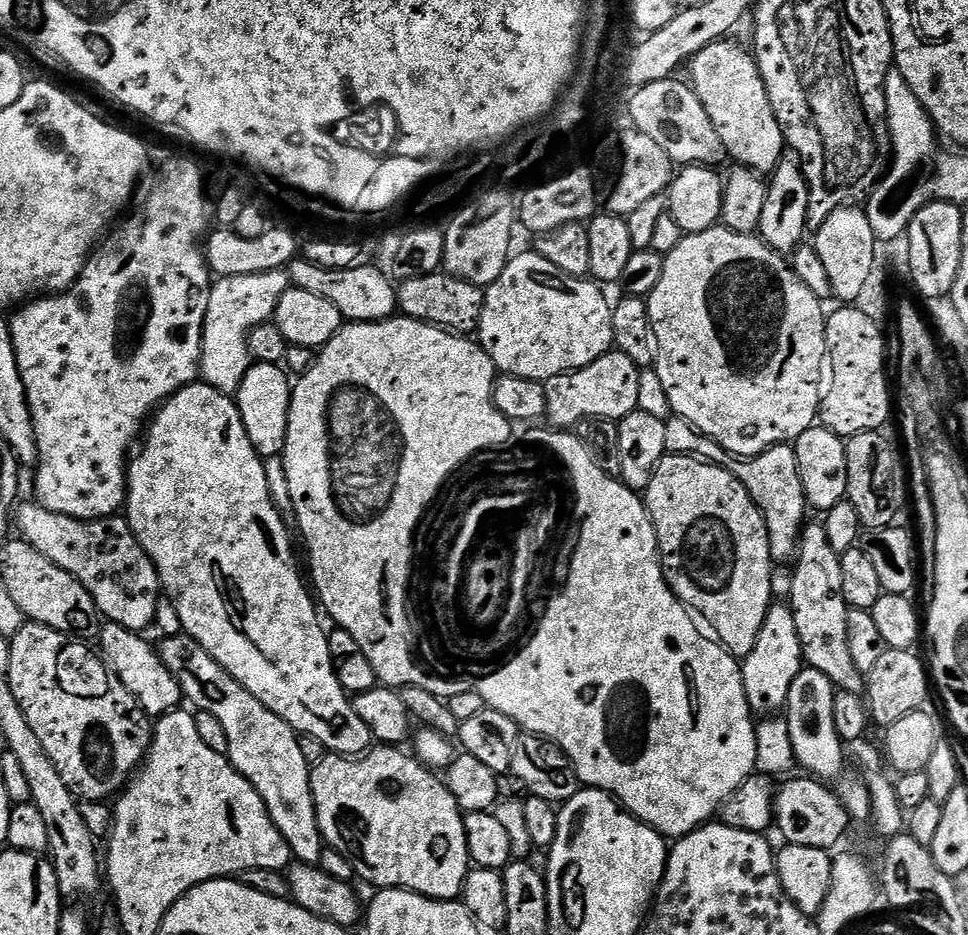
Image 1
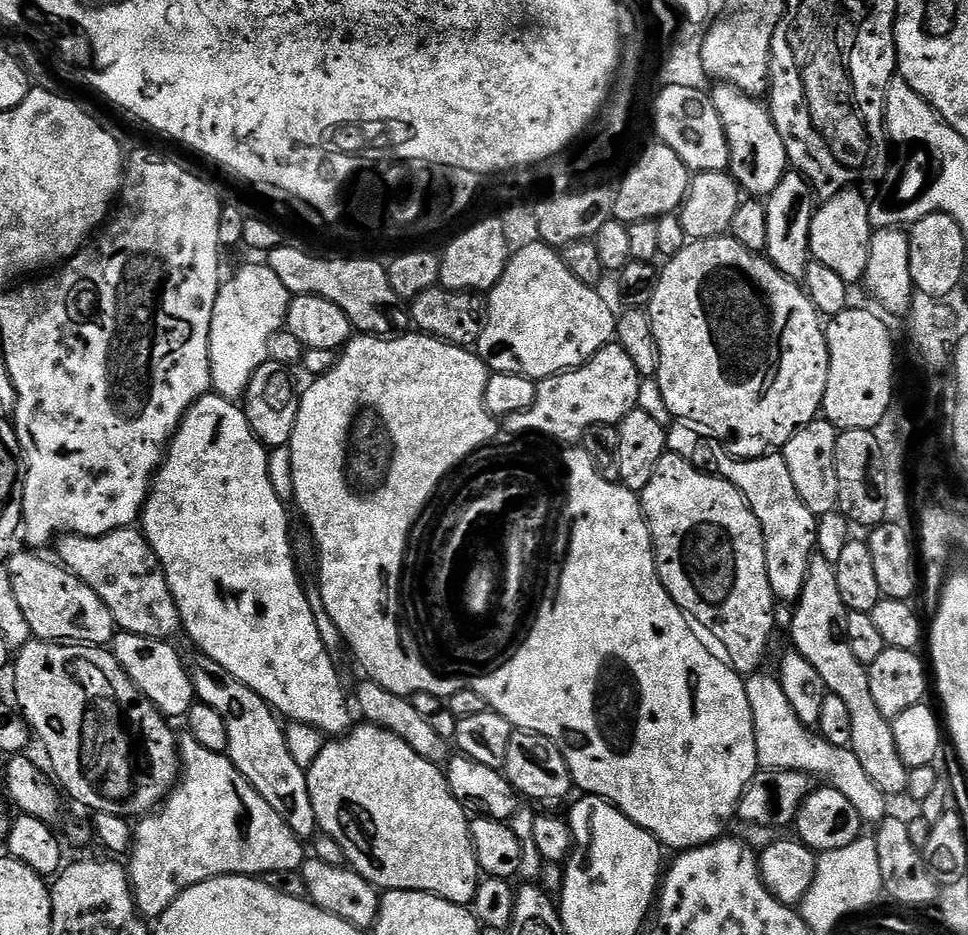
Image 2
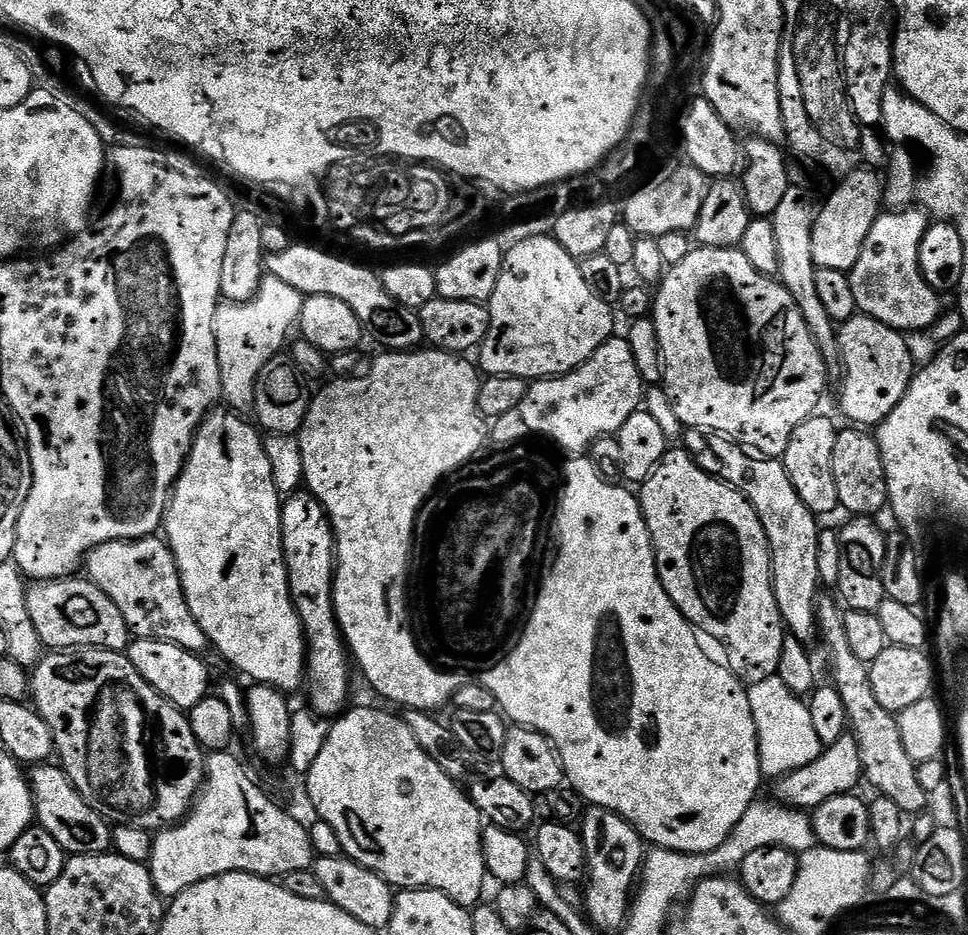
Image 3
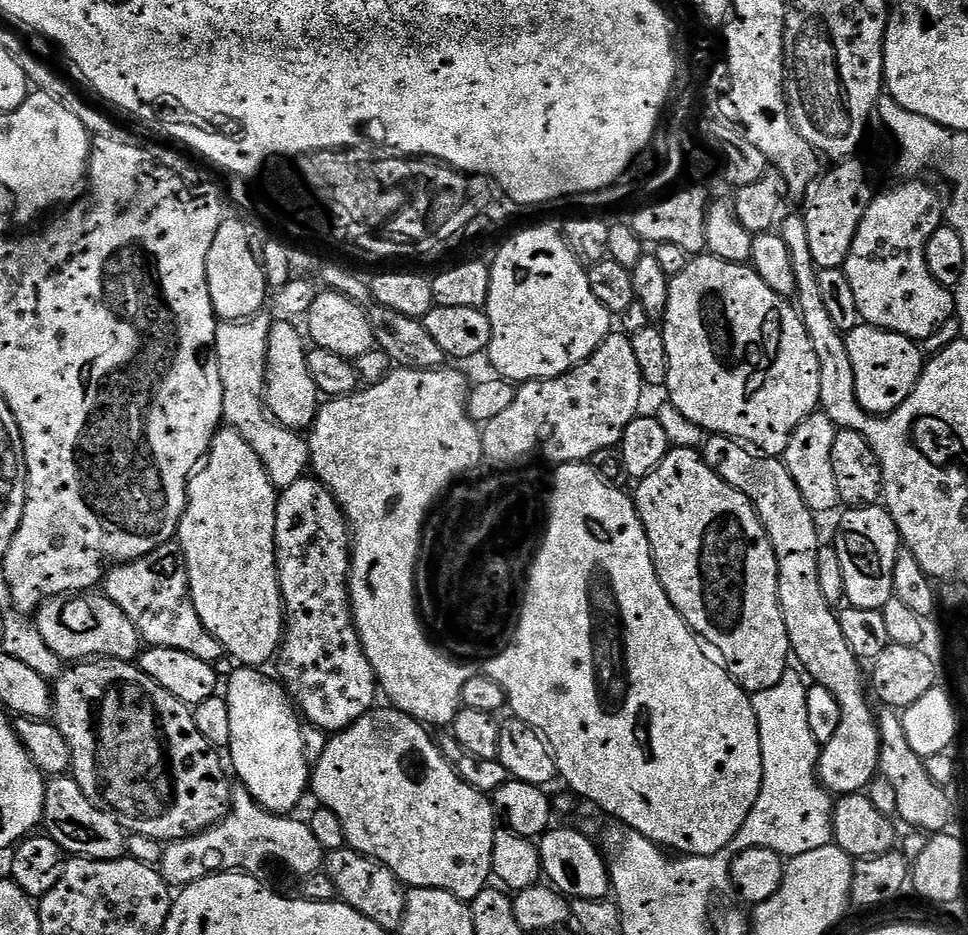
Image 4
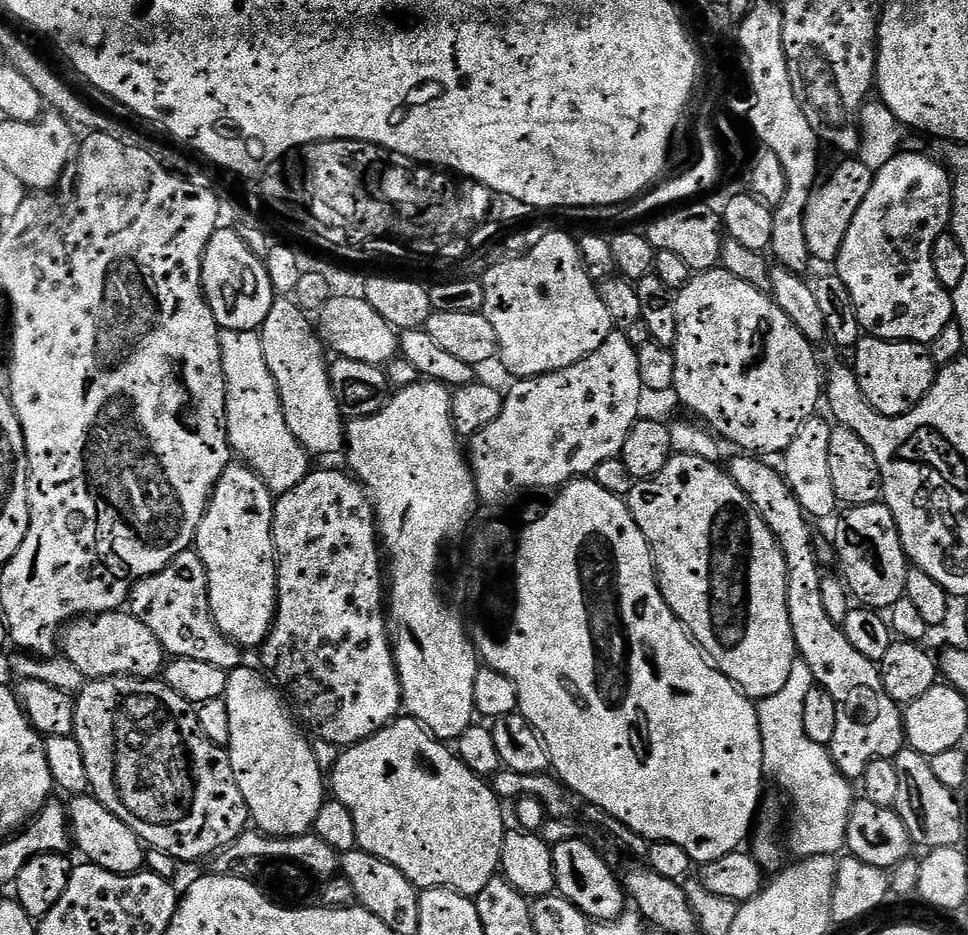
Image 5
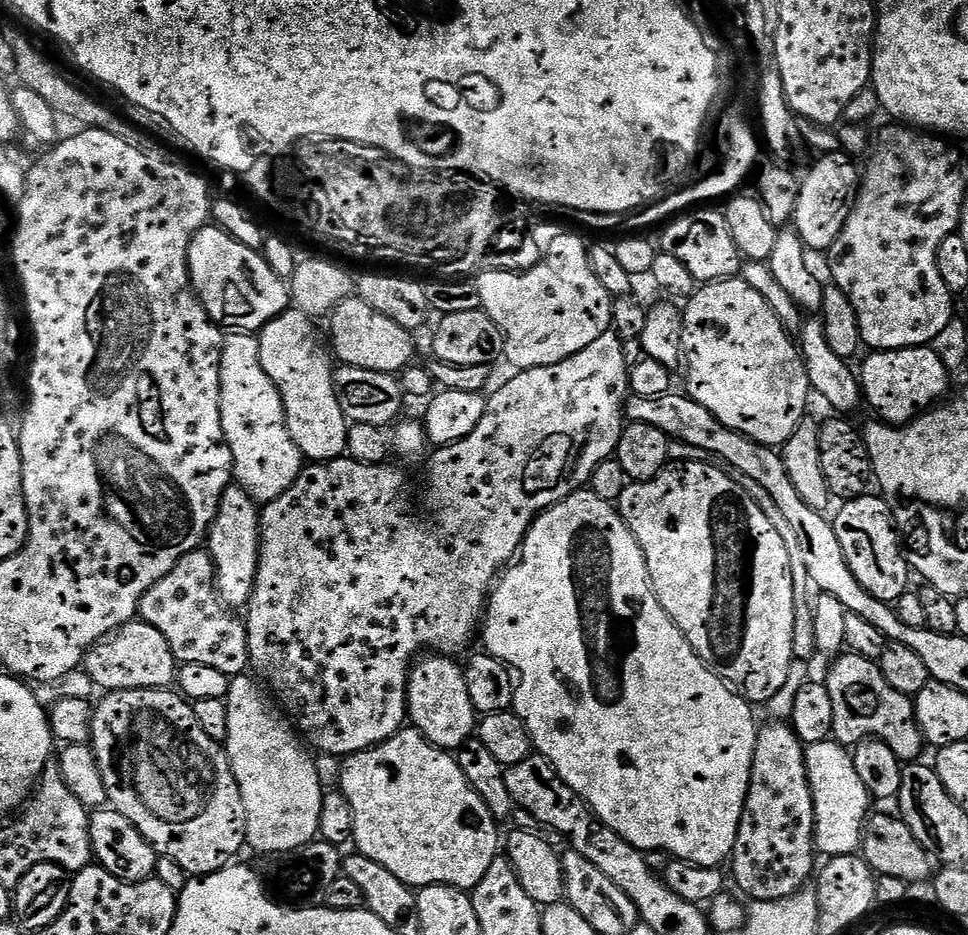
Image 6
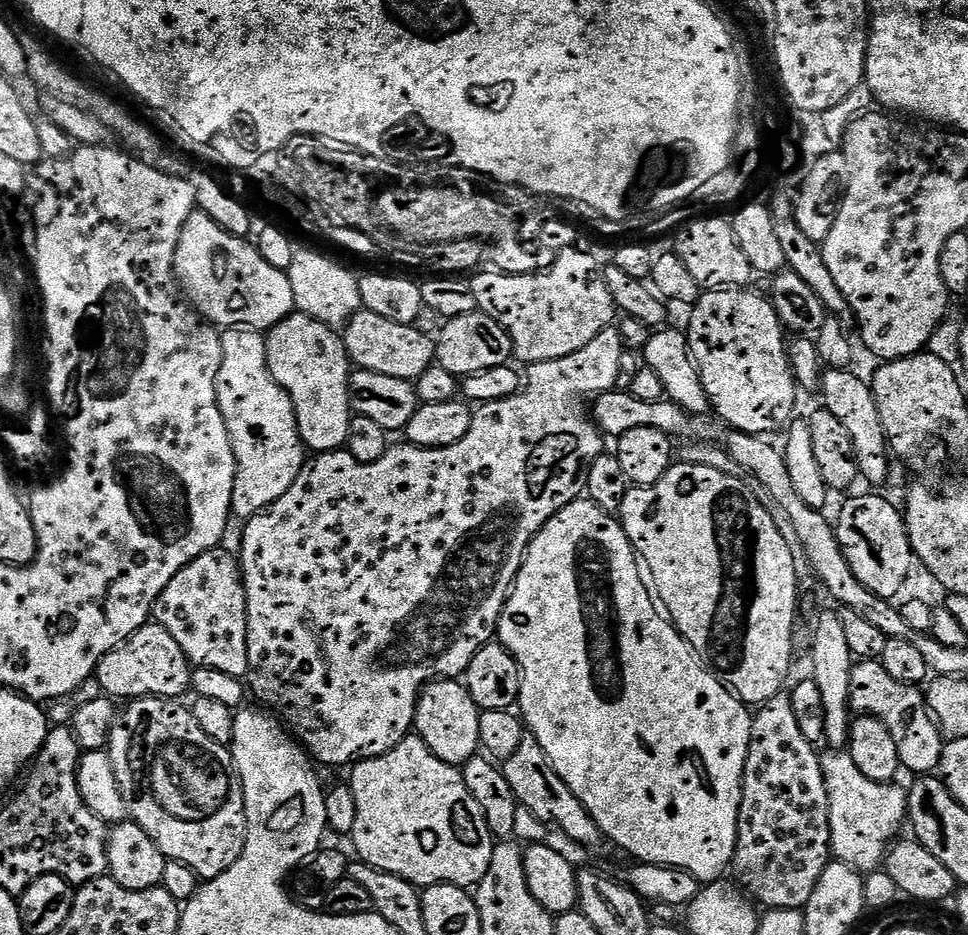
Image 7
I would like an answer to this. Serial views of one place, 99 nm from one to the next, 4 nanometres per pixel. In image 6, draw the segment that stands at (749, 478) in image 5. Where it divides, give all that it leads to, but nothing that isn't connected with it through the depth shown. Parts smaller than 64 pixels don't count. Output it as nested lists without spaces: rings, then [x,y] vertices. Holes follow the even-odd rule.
[[[840,654],[835,657],[826,683],[830,690],[830,702],[834,702],[835,743],[855,746],[869,738],[888,744],[901,762],[916,762],[920,751],[926,748],[924,735],[916,721],[916,705],[913,697],[902,694],[886,682],[879,663],[855,654]]]

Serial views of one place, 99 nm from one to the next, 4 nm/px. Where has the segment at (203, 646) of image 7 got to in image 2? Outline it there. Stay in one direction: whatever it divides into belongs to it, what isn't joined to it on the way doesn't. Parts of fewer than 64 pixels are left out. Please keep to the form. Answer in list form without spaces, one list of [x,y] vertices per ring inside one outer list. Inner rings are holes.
[[[130,527],[119,528],[105,536],[64,534],[59,537],[55,548],[60,555],[59,563],[102,598],[119,631],[166,641],[171,641],[172,635],[181,631],[180,611],[143,531]]]

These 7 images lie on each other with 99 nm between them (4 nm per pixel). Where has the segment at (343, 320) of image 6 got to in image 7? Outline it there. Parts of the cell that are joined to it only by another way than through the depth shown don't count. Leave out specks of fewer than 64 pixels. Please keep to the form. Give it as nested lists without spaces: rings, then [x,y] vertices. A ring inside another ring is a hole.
[[[363,310],[353,314],[343,325],[342,335],[349,361],[357,369],[374,374],[390,374],[390,378],[402,378],[415,382],[426,370],[433,367],[436,345],[433,337],[419,332],[419,327],[402,322],[390,322],[379,314]]]

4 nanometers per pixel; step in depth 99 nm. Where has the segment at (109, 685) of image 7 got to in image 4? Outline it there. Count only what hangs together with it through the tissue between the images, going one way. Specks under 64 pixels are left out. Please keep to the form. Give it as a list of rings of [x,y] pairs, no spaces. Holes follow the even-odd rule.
[[[72,594],[45,600],[35,613],[34,623],[46,646],[64,662],[87,662],[93,658],[132,662],[142,651],[134,622],[103,594]]]

